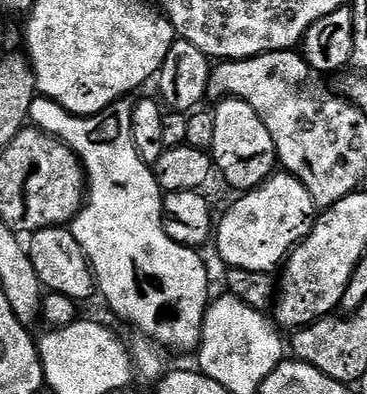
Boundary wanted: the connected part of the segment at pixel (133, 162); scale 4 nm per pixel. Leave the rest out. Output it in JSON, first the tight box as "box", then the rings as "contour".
{"box":[29,97,212,352],"contour":[[[36,97],[32,101],[29,122],[39,131],[65,143],[73,151],[74,158],[85,174],[88,186],[82,210],[72,221],[72,230],[94,273],[97,294],[102,294],[107,305],[124,322],[131,323],[138,330],[139,336],[171,352],[193,352],[202,342],[202,322],[212,299],[210,271],[195,248],[172,241],[172,237],[168,237],[162,227],[164,192],[151,164],[144,162],[140,153],[136,153],[136,145],[132,141],[133,112],[129,98],[120,99],[112,106],[105,107],[98,115],[79,117],[71,115],[59,103],[45,97]]]}

